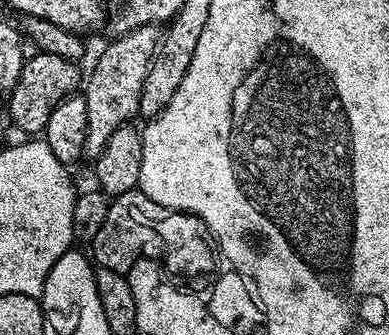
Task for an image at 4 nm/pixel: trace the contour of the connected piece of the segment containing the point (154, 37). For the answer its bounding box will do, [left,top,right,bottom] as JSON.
[84,26,160,160]

